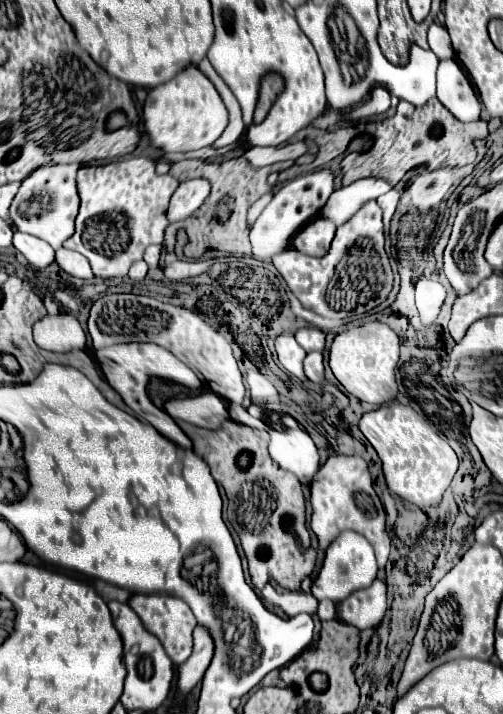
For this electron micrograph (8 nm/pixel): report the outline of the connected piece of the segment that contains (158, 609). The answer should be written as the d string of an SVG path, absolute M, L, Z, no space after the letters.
M133 594L127 604L141 618L145 630L149 630L159 638L159 642L163 644L167 656L173 660L175 666L185 662L191 656L191 650L193 650L191 634L193 634L193 628L197 626L197 620L181 598L175 598L171 594Z

